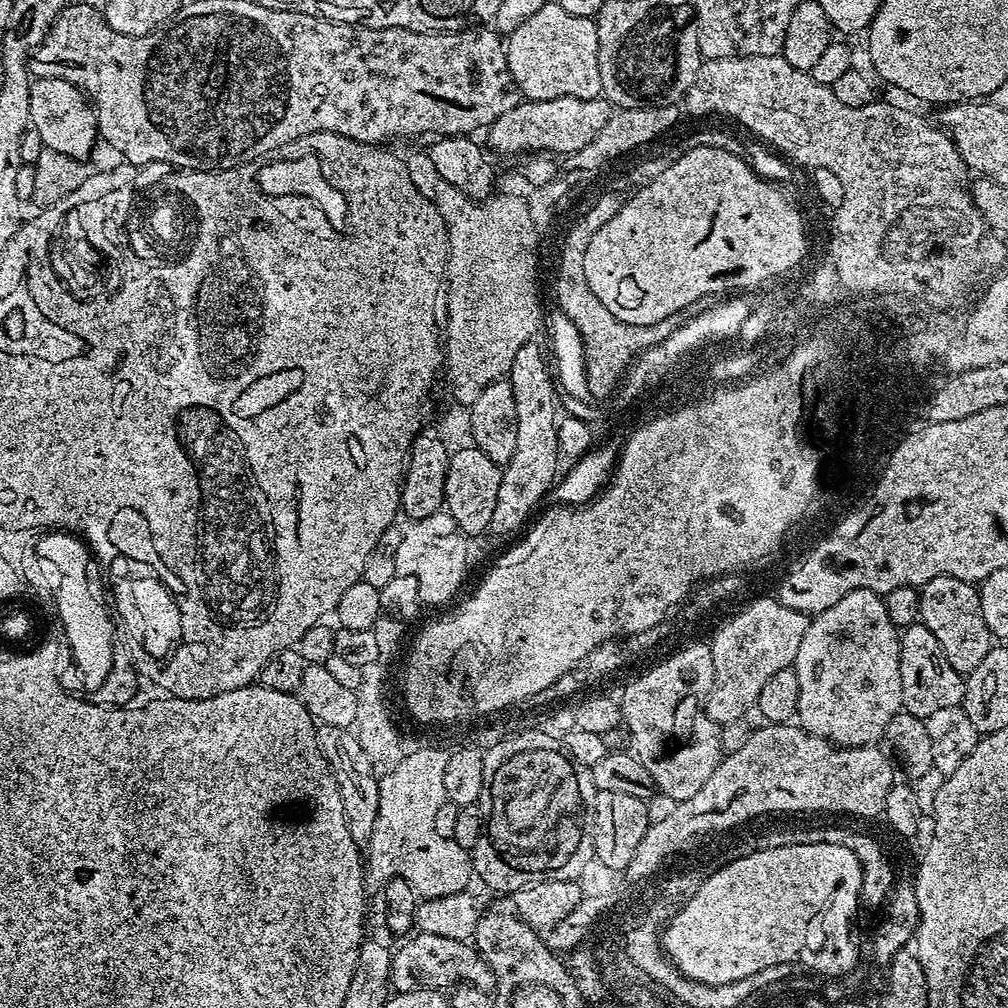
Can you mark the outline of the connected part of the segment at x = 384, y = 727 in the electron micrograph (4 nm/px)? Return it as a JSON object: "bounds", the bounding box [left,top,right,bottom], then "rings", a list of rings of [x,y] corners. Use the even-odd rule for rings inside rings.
{"bounds":[349,614,422,772],"rings":[[[382,614],[376,620],[373,632],[377,639],[378,658],[360,668],[358,686],[355,688],[357,717],[353,719],[349,728],[358,746],[370,758],[373,768],[384,772],[397,765],[398,762],[402,762],[403,758],[416,754],[422,746],[421,741],[418,741],[416,737],[404,734],[396,727],[386,702],[390,661],[393,660],[400,648],[406,634],[405,628],[407,628],[405,621],[389,615]]]}

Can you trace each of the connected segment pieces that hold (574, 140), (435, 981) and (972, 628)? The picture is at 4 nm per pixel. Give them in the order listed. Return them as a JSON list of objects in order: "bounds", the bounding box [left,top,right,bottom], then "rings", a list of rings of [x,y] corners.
[{"bounds":[486,98,614,156],"rings":[[[550,98],[549,100],[524,100],[514,110],[502,114],[498,122],[487,129],[486,136],[492,143],[491,151],[505,152],[508,156],[523,154],[571,154],[582,150],[610,122],[614,108],[607,100],[586,98]]]},{"bounds":[388,931,489,993],"rings":[[[417,931],[395,945],[390,962],[388,983],[393,993],[413,992],[419,988],[447,989],[447,984],[474,984],[484,986],[489,983],[488,963],[469,941],[458,938],[442,938],[439,934]]]},{"bounds":[919,576,994,674],"rings":[[[939,576],[926,582],[923,588],[919,589],[919,593],[919,623],[924,624],[926,630],[930,630],[930,634],[934,634],[934,638],[938,638],[938,646],[942,646],[946,659],[950,661],[950,666],[954,666],[954,670],[958,670],[961,674],[972,672],[974,666],[978,666],[978,662],[982,662],[982,658],[986,658],[986,654],[994,647],[992,631],[986,626],[986,618],[982,618],[982,602],[977,585],[967,584],[962,578]]]}]

